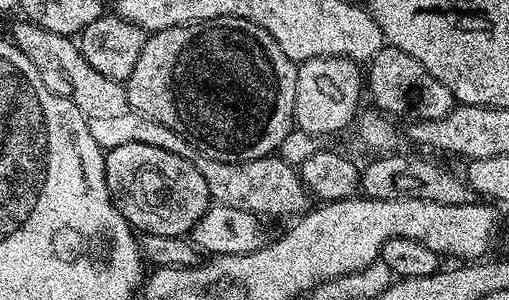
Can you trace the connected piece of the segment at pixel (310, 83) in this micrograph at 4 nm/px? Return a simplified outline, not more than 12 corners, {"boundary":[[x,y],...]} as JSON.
{"boundary":[[355,60],[297,65],[295,127],[315,136],[355,121]]}

